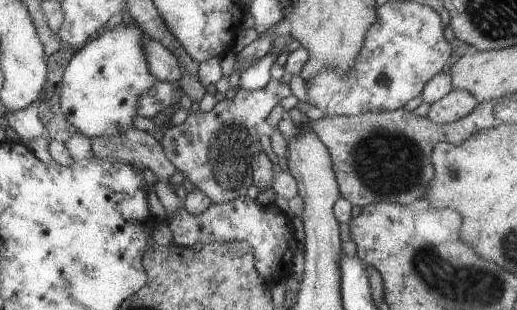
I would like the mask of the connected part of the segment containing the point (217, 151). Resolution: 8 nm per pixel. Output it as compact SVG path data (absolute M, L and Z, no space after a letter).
M270 79L263 87L258 90L239 89L232 99L221 98L209 112L198 111L189 113L185 122L177 126L172 126L160 135L161 145L163 146L166 158L174 164L177 170L183 172L190 178L197 189L202 190L206 196L212 199L213 203L222 204L239 196L246 195L246 191L253 185L252 159L262 150L256 131L256 124L265 120L272 108L280 103L287 96L290 96L289 84L284 84L278 79Z

